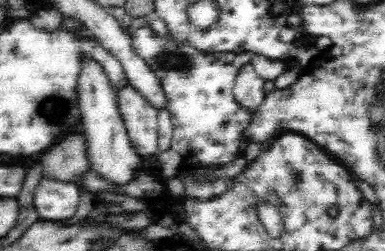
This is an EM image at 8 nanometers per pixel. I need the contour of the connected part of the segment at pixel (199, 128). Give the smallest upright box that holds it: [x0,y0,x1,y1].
[131,26,254,170]

